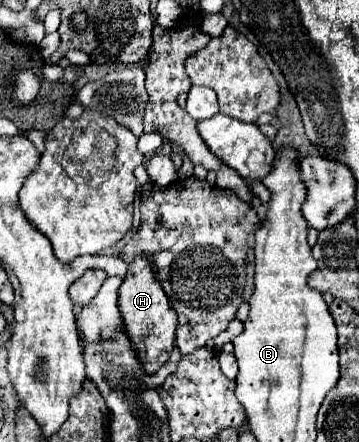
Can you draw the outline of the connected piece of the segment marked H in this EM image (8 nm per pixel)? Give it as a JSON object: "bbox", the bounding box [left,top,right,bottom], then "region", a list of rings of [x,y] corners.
{"bbox":[118,255,178,373],"region":[[[138,255],[134,263],[128,267],[128,273],[118,291],[118,303],[126,335],[132,339],[132,349],[136,351],[136,357],[140,359],[144,373],[156,373],[168,361],[174,349],[174,331],[178,325],[178,317],[160,283],[156,283],[150,263],[146,261],[146,255]]]}

